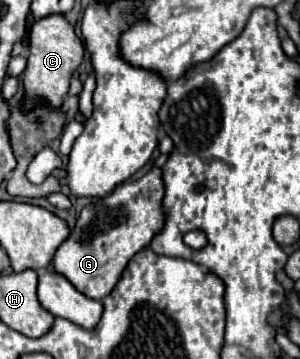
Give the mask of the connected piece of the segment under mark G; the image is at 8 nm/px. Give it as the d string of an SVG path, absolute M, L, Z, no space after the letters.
M152 167L142 179L122 183L108 197L86 205L70 237L58 247L54 255L54 273L66 277L86 297L104 299L106 293L110 293L110 289L116 285L130 257L146 247L154 233L162 229L162 193L162 171Z

